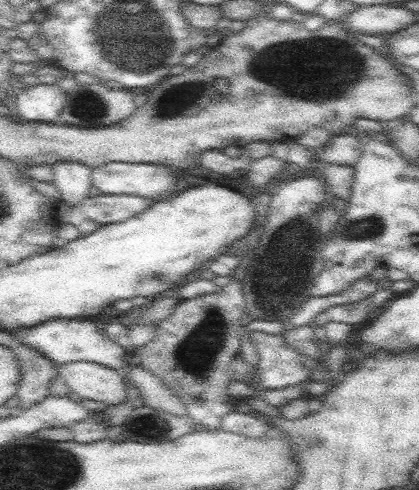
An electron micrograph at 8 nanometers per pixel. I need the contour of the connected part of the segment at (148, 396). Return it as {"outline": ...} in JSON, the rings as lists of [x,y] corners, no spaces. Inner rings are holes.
{"outline":[[[140,365],[127,367],[123,366],[123,373],[128,373],[128,379],[136,388],[140,390],[145,405],[150,405],[158,411],[166,411],[170,415],[184,417],[188,413],[186,404],[174,394],[172,389],[154,373]]]}

